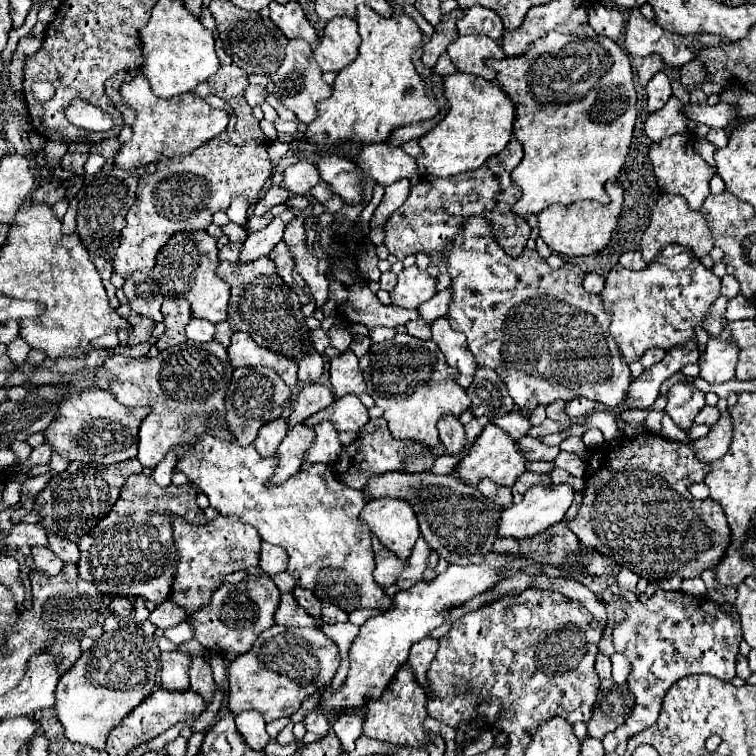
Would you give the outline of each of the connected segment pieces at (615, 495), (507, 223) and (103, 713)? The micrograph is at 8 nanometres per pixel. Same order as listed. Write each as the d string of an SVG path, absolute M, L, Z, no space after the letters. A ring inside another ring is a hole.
M642 432L640 436L628 440L622 436L620 442L606 442L590 452L592 454L586 460L584 498L578 514L568 524L586 548L608 556L622 568L626 566L628 570L638 572L638 576L646 580L662 580L672 576L694 578L706 568L714 568L718 564L728 548L730 528L720 504L714 504L714 500L696 500L688 492L688 488L694 482L702 482L710 470L708 464L696 458L690 444L668 440L652 432Z
M510 140L510 144L496 156L492 156L480 170L468 172L466 176L452 178L430 178L426 182L418 182L406 202L390 216L384 226L384 244L398 260L404 260L410 254L442 250L452 236L456 236L470 216L484 216L496 234L498 244L510 256L520 256L530 238L530 226L524 218L512 212L512 206L518 202L518 188L514 188L510 172L522 160L522 146L518 140Z
M126 618L126 622L120 624L118 630L114 632L104 632L88 652L84 652L78 662L62 674L62 678L58 680L56 686L56 712L58 712L58 720L62 722L64 730L66 730L66 738L84 746L104 746L108 732L112 732L118 722L122 722L144 698L146 694L152 694L154 690L158 690L158 672L160 672L160 648L158 648L158 640L154 636L156 626L150 620L144 622L136 622Z

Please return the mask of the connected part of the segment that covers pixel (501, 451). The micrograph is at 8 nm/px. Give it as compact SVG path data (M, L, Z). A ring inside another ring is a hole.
M486 424L482 434L474 440L474 444L460 458L454 476L460 478L468 486L476 486L482 478L490 478L498 486L512 486L520 474L524 474L524 458L518 452L516 442L496 424Z

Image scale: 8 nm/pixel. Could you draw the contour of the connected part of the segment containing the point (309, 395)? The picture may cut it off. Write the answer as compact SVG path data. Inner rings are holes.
M320 382L306 384L300 390L300 394L292 406L292 416L290 416L288 426L292 428L296 424L302 424L308 416L312 416L314 412L318 412L322 408L328 408L334 400L336 400L334 394L324 384L320 384Z

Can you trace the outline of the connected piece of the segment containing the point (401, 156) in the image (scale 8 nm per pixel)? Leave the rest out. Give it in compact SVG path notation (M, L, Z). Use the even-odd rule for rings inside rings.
M386 142L362 146L354 162L380 186L390 186L402 178L412 178L416 172L414 158L402 148Z

